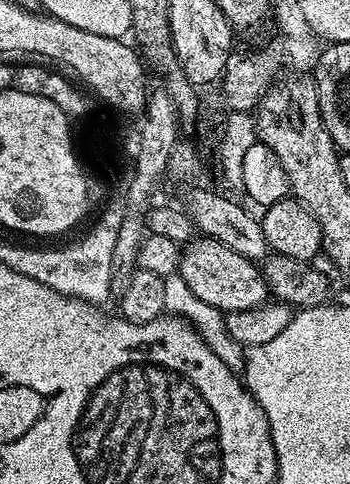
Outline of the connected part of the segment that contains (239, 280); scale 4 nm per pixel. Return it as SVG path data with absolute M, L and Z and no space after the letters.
M196 237L183 244L178 273L200 300L225 313L249 311L269 298L261 268L253 260L207 237Z

